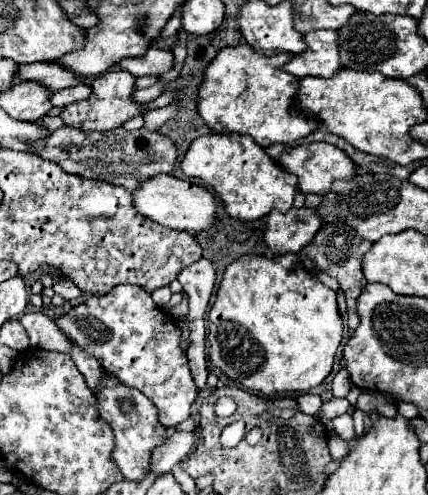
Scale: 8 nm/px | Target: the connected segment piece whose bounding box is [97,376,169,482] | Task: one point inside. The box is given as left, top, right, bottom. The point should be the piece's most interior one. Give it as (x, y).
(134, 420)

